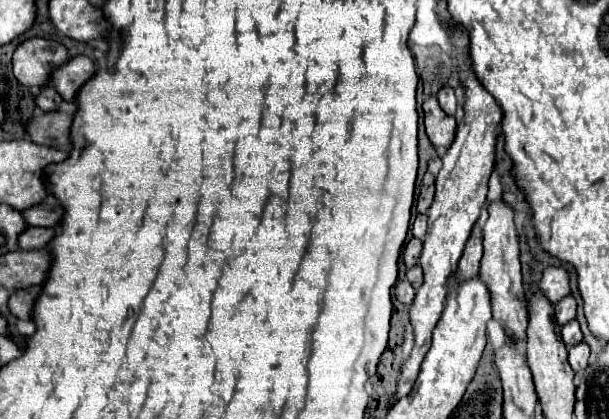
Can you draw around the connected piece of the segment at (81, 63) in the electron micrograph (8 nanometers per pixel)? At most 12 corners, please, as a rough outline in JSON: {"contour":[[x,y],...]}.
{"contour":[[86,56],[54,70],[52,84],[74,102],[82,84],[96,74]]}

